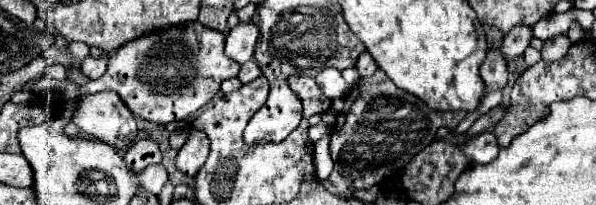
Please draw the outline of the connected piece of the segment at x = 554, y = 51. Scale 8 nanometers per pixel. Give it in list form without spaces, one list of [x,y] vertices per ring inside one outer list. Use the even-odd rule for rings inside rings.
[[[557,35],[553,39],[547,39],[543,49],[541,49],[541,59],[545,63],[553,63],[553,61],[559,61],[561,57],[565,57],[565,53],[569,51],[571,43],[567,39],[567,35]]]

